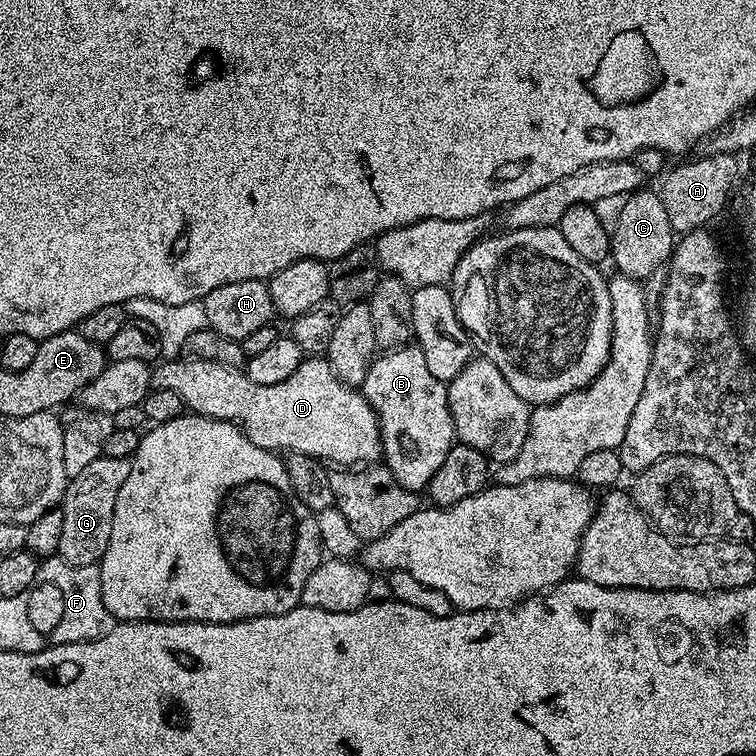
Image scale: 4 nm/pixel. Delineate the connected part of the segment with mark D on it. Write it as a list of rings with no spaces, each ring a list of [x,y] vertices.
[[[168,358],[152,368],[152,387],[174,390],[174,394],[182,398],[189,413],[237,424],[246,438],[254,442],[254,446],[273,450],[284,448],[285,453],[306,454],[328,466],[364,466],[369,462],[379,461],[382,456],[380,423],[376,420],[374,410],[366,402],[363,391],[342,383],[324,358],[306,358],[298,366],[298,370],[294,370],[294,374],[286,378],[286,382],[274,382],[274,386],[258,386],[258,382],[250,382],[247,371],[227,368],[218,362]]]

